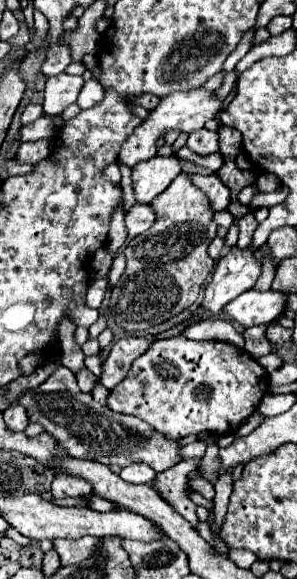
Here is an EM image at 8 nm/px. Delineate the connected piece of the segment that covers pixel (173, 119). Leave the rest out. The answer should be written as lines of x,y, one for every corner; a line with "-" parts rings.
205,88
189,90
189,92
173,92
171,96
161,98
159,106
149,112
149,118
139,128
135,128
135,132
131,134
131,138
123,144
121,154
119,154
119,162
125,164
125,166
129,166
129,168
133,168
135,164
139,164
143,160
153,158
155,152
157,152
155,142
157,142
159,136
163,136
169,130
181,130
181,132
201,130
207,120
215,120
217,118
217,114
221,112
221,108
223,108
223,100
219,100
215,96
215,92
209,92

